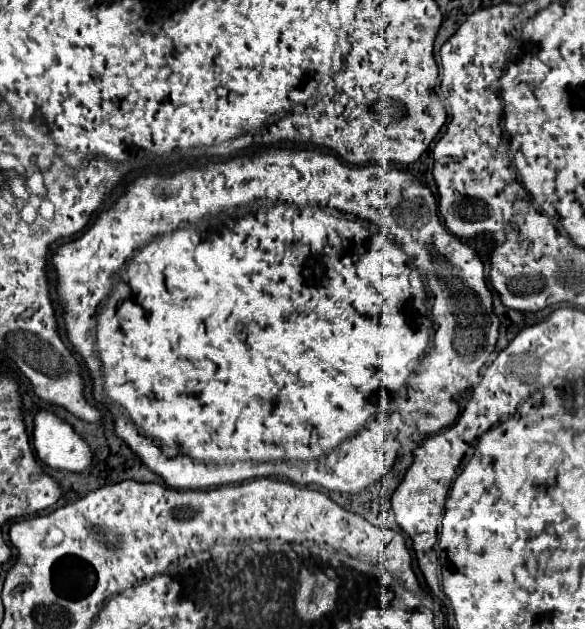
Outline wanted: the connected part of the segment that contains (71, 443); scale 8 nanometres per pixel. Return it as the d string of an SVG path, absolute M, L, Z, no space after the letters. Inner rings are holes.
M40 411L34 421L34 449L42 463L52 469L84 471L92 465L90 445L52 411Z

